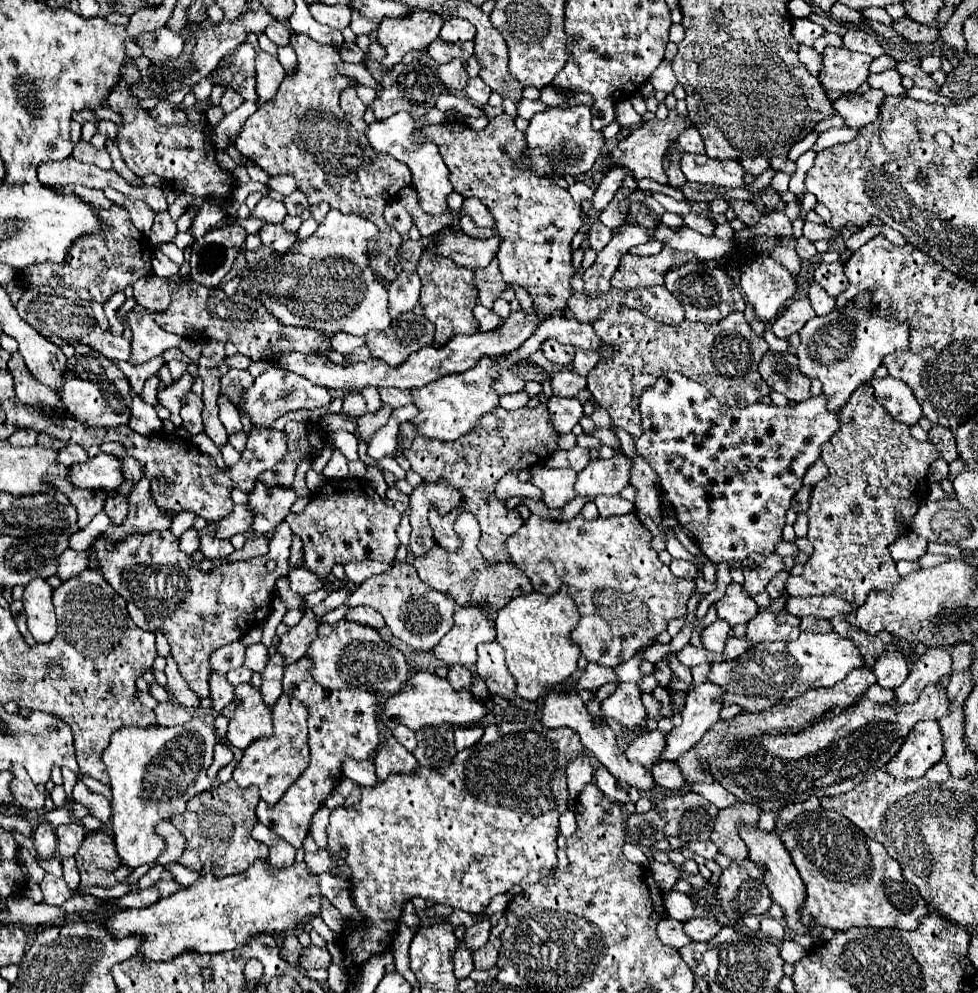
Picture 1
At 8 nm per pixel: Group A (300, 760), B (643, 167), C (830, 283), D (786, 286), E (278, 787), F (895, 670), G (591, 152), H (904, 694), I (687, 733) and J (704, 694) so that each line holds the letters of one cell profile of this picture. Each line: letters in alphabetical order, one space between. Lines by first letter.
A E
B
C
D
F
G
H
I J

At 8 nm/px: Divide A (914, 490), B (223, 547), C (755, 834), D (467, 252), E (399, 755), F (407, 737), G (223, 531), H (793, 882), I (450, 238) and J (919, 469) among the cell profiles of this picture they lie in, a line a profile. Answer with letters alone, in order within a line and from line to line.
A J
B
C H
D I
E
F
G

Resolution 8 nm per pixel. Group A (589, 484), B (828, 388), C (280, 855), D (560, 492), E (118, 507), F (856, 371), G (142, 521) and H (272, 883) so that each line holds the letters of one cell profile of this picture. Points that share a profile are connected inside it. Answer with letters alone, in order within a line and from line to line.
A
B F
C
D
E
G
H

